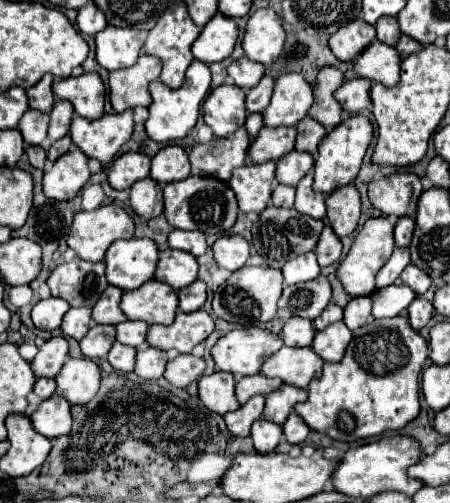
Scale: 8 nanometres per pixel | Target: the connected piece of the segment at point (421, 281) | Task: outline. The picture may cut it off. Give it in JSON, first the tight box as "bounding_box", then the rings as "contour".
{"bounding_box":[401,263,431,295],"contour":[[[409,263],[403,273],[401,273],[401,281],[405,285],[409,285],[417,295],[423,295],[429,287],[431,287],[431,277],[427,273],[423,273],[419,267],[415,267],[413,263]]]}

